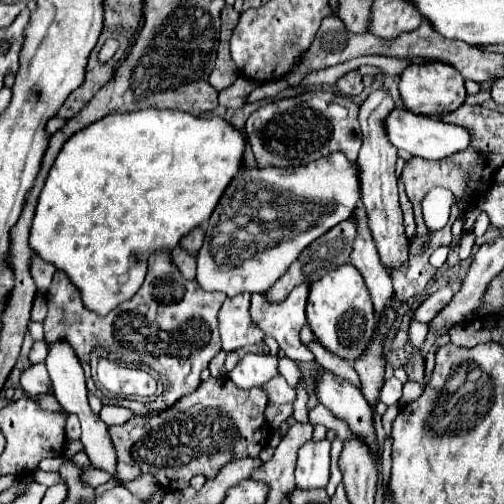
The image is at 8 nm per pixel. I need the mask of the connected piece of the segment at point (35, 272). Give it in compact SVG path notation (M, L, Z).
M32 255L32 259L30 259L30 273L32 273L32 279L34 279L36 287L38 287L38 293L46 293L48 291L54 271L56 269L52 265L46 265L46 263L42 263L42 259Z

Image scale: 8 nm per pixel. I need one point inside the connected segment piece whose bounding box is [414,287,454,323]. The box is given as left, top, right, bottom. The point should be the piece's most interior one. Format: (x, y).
(437, 301)

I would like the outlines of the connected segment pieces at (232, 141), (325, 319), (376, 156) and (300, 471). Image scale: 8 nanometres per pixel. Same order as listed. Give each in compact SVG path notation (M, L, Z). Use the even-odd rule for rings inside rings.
M174 109L108 115L74 133L58 153L36 205L30 247L46 263L66 273L80 291L86 309L108 315L140 289L148 271L148 257L154 251L174 249L188 231L210 217L226 183L238 173L242 159L244 137L220 117L194 117Z
M352 263L338 265L334 271L328 271L322 279L310 283L308 301L306 301L306 319L308 327L316 335L316 339L334 355L354 361L368 347L376 315L370 303L370 293L366 283L362 283L360 271Z
M376 89L370 97L360 105L360 127L362 127L362 149L358 155L358 179L362 205L368 213L370 231L374 235L378 255L386 269L402 267L408 259L408 239L404 235L402 225L402 209L398 203L398 177L394 175L394 163L398 159L396 147L386 139L386 129L382 129L382 119L394 109L394 101L384 89Z
M306 441L298 451L296 485L302 489L326 487L330 477L330 441Z

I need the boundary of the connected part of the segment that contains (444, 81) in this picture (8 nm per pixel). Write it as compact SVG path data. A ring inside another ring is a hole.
M426 63L426 65L410 65L400 79L400 95L404 105L418 115L442 115L458 109L466 99L464 79L452 65L444 63Z

